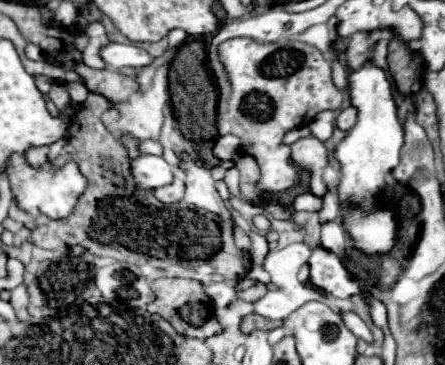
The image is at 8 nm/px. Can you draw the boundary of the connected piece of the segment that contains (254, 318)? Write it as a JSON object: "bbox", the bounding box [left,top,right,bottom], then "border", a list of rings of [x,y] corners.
{"bbox":[240,302,293,336],"border":[[[256,302],[254,303],[254,311],[253,313],[245,316],[240,324],[240,329],[244,334],[248,334],[252,332],[254,329],[267,329],[267,333],[270,330],[282,327],[285,331],[285,336],[293,336],[292,327],[290,325],[286,325],[284,323],[286,319],[282,319],[282,321],[270,321],[270,319],[266,319],[266,317],[262,317],[262,315],[258,315],[256,313]]]}

